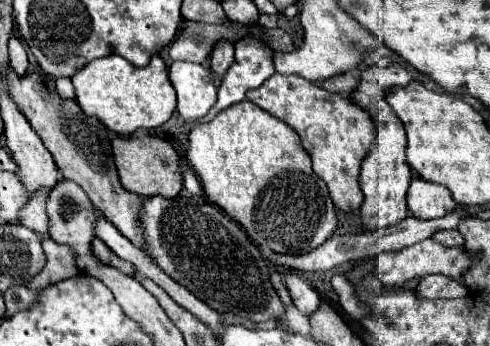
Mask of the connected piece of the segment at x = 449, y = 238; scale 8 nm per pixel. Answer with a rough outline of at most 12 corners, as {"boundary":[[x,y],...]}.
{"boundary":[[440,229],[432,235],[434,241],[454,247],[464,245],[456,229]]}

